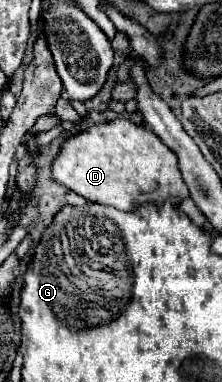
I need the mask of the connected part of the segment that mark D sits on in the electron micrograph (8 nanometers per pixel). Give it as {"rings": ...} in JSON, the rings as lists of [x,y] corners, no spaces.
{"rings":[[[127,118],[91,124],[89,128],[63,140],[61,150],[59,150],[57,158],[53,160],[51,174],[53,174],[55,182],[73,190],[75,194],[83,196],[89,202],[115,206],[119,210],[129,210],[129,212],[145,202],[163,204],[165,200],[171,200],[173,204],[179,204],[183,198],[189,196],[189,190],[177,168],[177,156],[155,136],[153,130],[149,130],[143,124],[133,124]]]}

